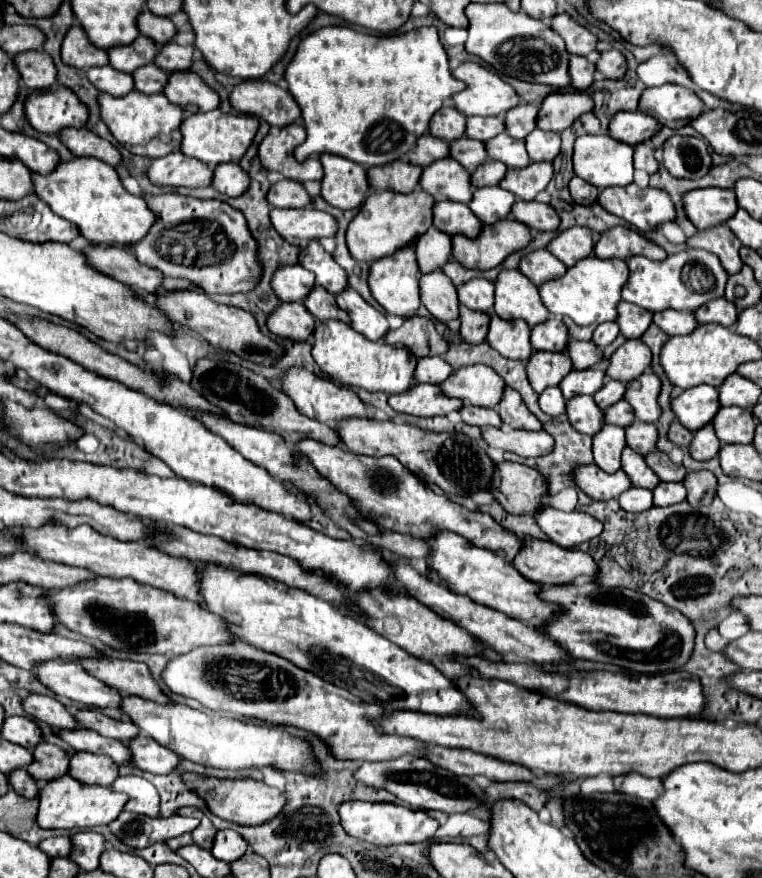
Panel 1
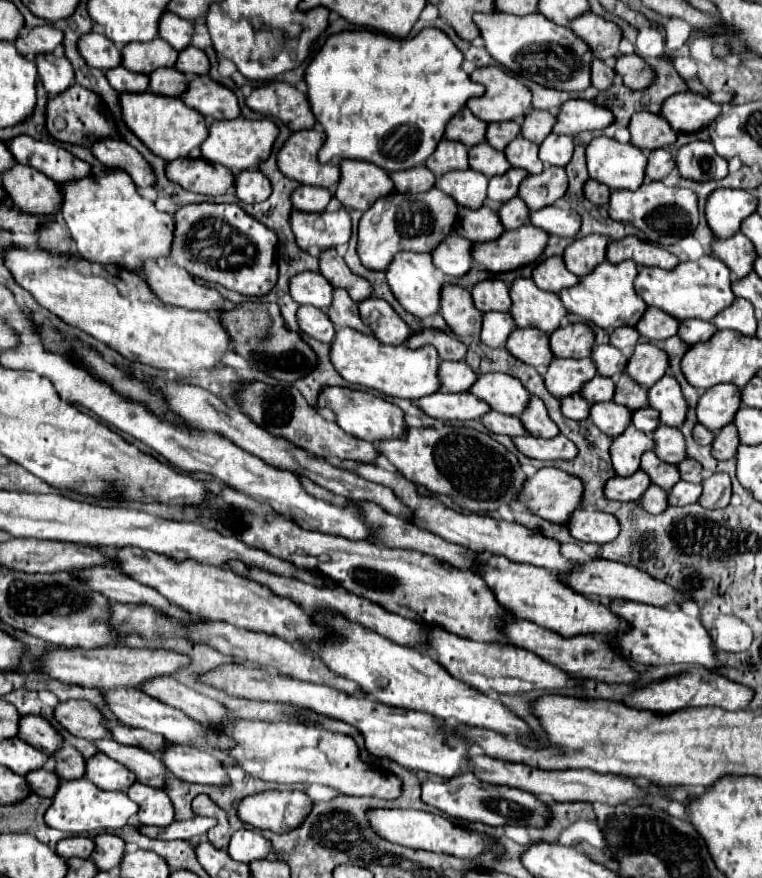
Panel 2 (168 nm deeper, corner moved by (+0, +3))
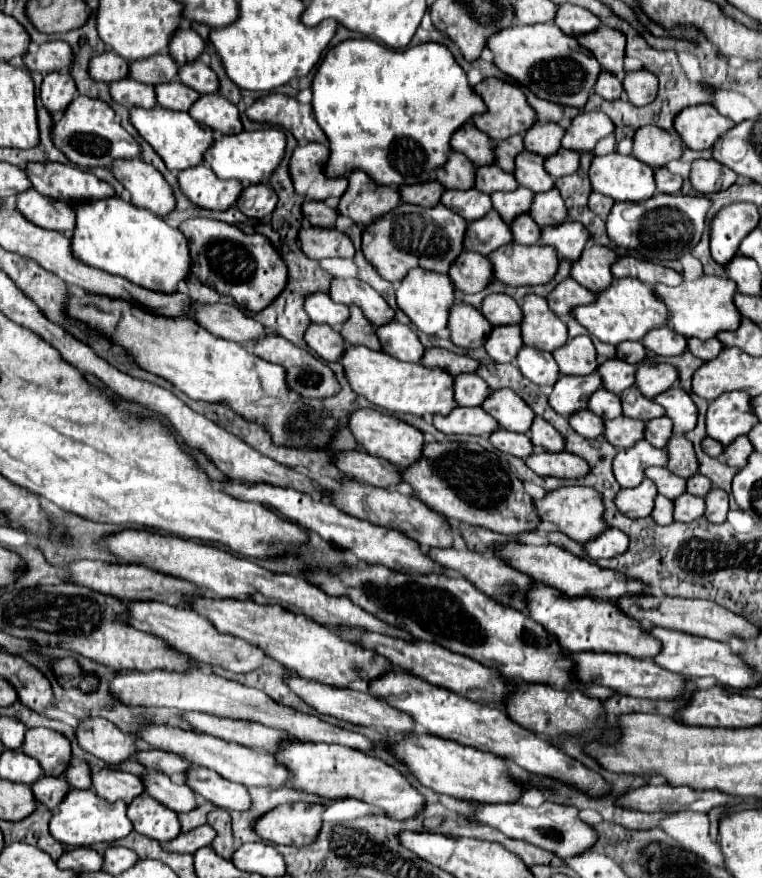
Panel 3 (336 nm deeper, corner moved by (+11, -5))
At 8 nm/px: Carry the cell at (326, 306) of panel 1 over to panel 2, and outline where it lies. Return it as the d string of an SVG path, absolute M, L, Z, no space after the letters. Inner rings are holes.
M333 289L333 303L327 309L327 315L335 327L351 327L355 331L371 333L371 329L359 317L357 303L345 293L345 289Z

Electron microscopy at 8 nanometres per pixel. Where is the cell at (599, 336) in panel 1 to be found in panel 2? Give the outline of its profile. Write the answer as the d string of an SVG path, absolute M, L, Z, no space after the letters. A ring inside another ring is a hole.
M621 327L621 329L613 329L611 333L609 333L609 343L613 345L613 347L617 347L617 349L621 349L621 347L629 347L629 345L637 345L637 339L639 339L639 335L637 335L637 331L635 331L635 327Z

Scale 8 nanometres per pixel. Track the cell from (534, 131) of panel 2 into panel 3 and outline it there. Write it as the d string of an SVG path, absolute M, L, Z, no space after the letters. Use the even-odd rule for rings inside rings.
M534 123L524 135L524 145L542 157L550 157L560 149L564 133L566 129L556 123Z

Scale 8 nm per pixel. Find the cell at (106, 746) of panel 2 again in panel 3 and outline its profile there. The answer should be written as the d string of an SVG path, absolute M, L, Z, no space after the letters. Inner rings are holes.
M150 771L146 777L142 777L142 781L146 781L146 793L168 809L176 813L188 813L196 809L196 795L188 785L176 785L168 775L156 771Z

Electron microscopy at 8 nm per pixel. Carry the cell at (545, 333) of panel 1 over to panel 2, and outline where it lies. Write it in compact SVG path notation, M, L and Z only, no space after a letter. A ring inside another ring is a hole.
M569 323L549 335L549 345L555 357L589 357L593 331L587 323Z

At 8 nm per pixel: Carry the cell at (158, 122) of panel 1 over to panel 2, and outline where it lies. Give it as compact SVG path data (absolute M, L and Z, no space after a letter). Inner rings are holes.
M151 91L145 93L121 93L119 95L121 119L129 131L133 131L141 143L157 157L165 161L173 161L179 157L187 157L193 147L199 147L207 137L207 123L201 113L187 107L179 101L179 97L155 95Z

